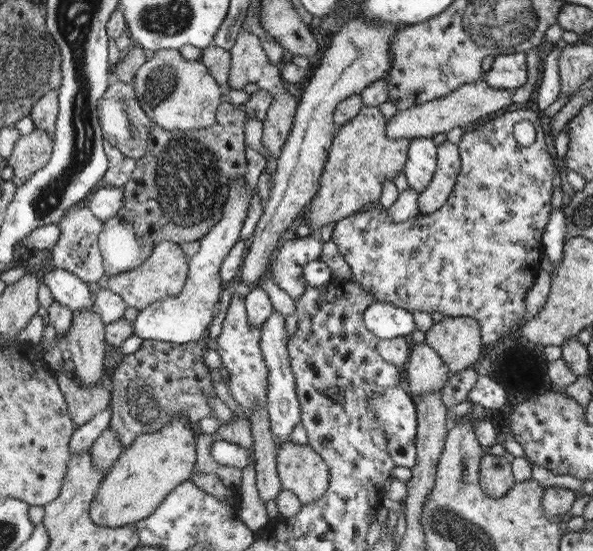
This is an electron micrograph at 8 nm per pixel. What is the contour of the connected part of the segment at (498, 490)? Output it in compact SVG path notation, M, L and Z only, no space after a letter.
M482 456L482 494L490 500L504 500L512 486L516 482L510 464L500 456Z

